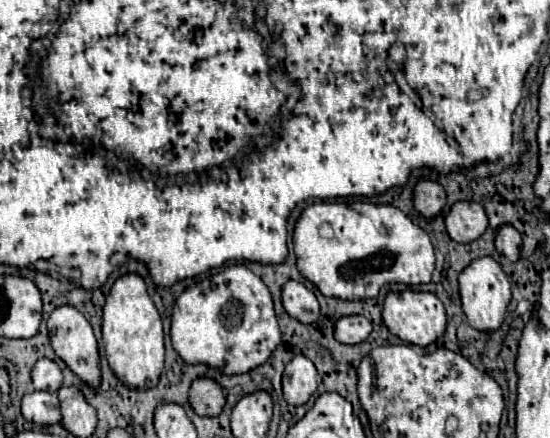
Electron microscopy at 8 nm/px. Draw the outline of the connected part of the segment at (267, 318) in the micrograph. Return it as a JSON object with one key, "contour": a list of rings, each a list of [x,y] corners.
{"contour":[[[229,265],[221,273],[189,285],[173,305],[171,341],[173,349],[183,357],[185,363],[205,363],[209,367],[221,369],[227,375],[245,373],[257,365],[263,365],[281,341],[281,331],[267,285],[245,265]]]}

